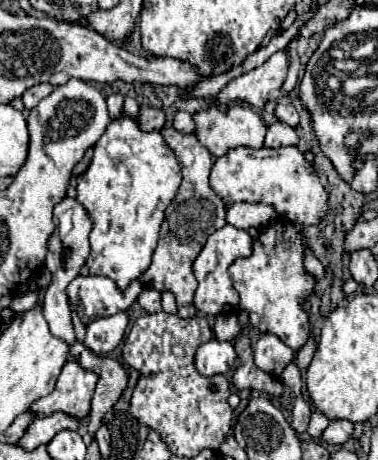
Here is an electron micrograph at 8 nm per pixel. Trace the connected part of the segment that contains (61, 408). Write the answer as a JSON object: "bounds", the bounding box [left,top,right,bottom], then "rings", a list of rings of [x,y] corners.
{"bounds":[31,360,97,420],"rings":[[[69,360],[55,384],[55,390],[31,404],[33,416],[51,416],[55,412],[65,412],[77,420],[89,414],[91,396],[97,384],[97,374],[83,370],[75,360]]]}

